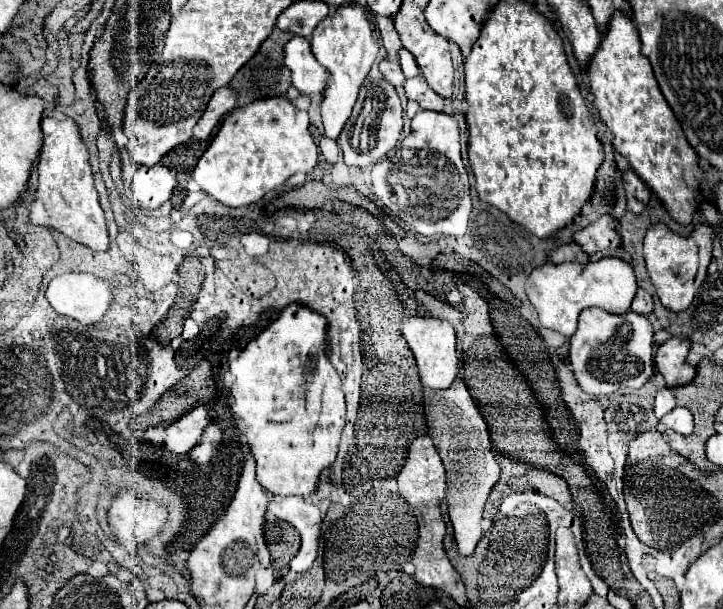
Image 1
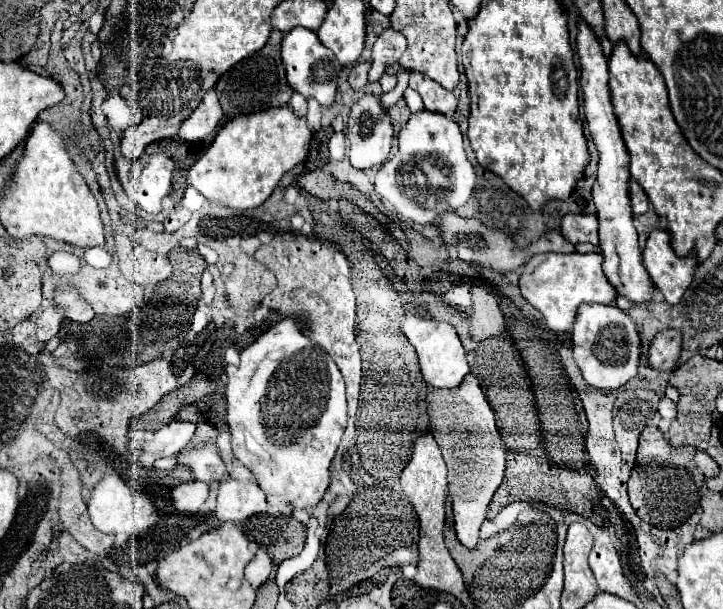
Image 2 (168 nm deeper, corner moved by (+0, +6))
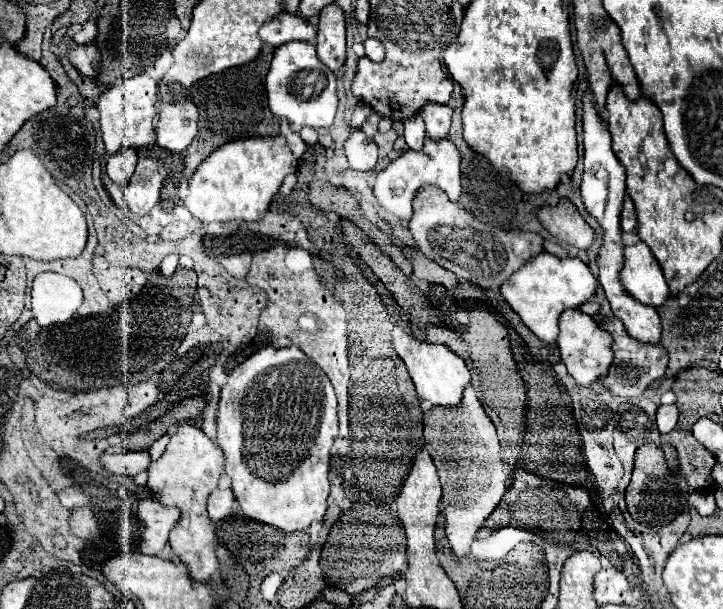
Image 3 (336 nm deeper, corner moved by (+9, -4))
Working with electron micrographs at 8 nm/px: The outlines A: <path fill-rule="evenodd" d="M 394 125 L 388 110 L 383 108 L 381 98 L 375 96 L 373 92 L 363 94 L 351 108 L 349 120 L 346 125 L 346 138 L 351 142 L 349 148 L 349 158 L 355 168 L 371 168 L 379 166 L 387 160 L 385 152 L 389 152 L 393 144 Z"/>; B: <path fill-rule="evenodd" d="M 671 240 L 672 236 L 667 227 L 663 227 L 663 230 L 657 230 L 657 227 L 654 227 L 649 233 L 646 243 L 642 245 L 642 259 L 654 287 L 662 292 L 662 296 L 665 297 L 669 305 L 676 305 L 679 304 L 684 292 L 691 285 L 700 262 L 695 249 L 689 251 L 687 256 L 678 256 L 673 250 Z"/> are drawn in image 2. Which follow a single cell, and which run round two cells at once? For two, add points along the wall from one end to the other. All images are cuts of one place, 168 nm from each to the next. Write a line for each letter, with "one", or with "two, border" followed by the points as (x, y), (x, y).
A: one
B: one

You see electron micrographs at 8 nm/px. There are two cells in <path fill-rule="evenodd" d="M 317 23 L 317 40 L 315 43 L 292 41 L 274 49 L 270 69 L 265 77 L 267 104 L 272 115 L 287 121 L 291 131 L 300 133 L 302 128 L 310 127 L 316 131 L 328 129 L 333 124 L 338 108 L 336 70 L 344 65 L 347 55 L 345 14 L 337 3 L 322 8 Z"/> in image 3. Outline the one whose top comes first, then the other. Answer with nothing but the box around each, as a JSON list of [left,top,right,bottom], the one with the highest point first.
[[317,3,347,72],[265,41,338,133]]

